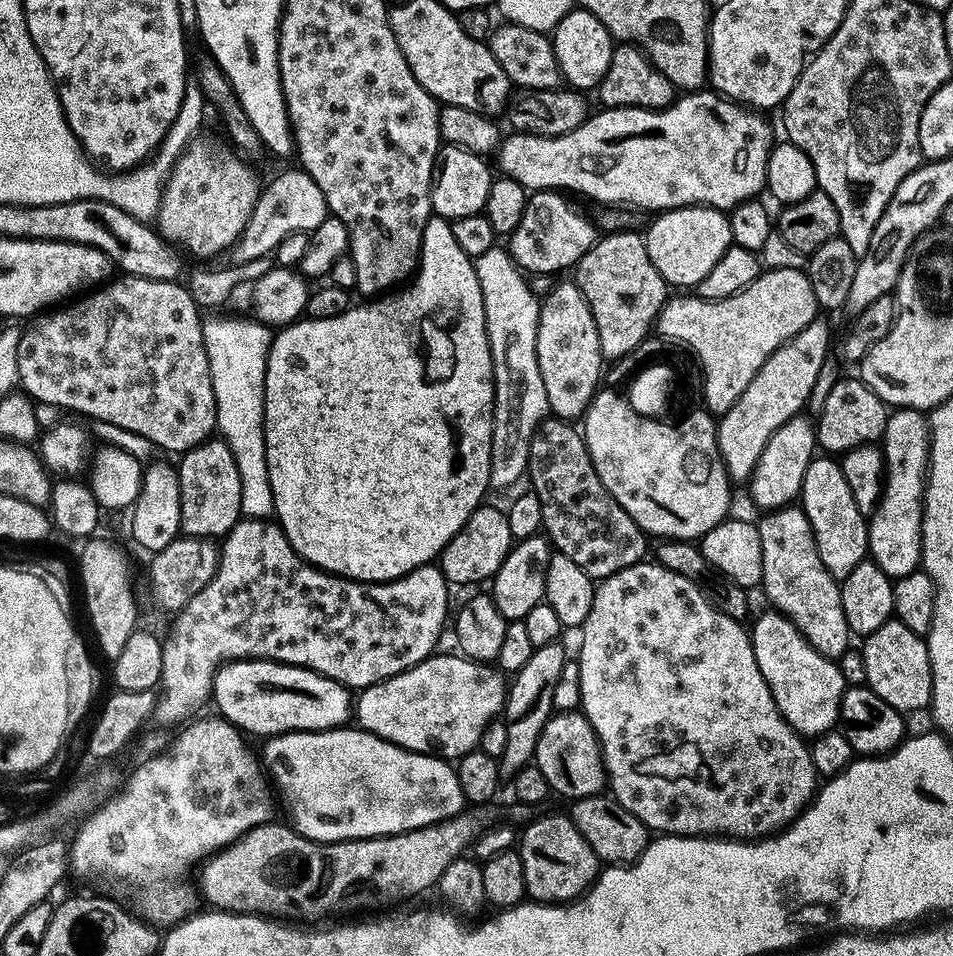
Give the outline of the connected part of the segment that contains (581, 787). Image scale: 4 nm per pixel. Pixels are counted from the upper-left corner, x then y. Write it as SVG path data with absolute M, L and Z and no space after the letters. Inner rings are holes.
M583 711L556 712L551 716L538 738L534 762L546 774L549 789L555 795L557 792L569 796L569 801L598 796L605 791L606 773L600 743Z

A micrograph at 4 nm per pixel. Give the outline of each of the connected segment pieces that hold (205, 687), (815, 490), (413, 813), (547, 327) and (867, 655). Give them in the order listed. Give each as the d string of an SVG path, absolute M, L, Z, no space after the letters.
M241 518L237 524L230 529L228 535L223 537L219 545L220 564L216 567L214 578L186 606L175 613L172 624L172 633L169 634L168 640L163 641L164 649L162 650L162 676L158 685L158 695L155 697L154 720L160 724L181 725L187 721L196 708L204 703L209 703L212 694L212 683L216 677L216 672L220 665L233 660L277 660L280 664L293 664L299 668L308 668L320 676L330 678L338 682L342 687L349 690L363 690L374 686L383 680L388 680L391 676L398 675L399 672L406 671L408 668L420 664L434 651L434 646L440 638L440 632L444 628L446 618L450 616L448 604L450 602L451 587L448 580L442 574L439 565L435 563L425 564L416 568L410 574L406 574L397 580L387 580L381 584L367 584L361 580L347 580L345 576L335 576L333 572L323 572L321 568L313 568L311 564L301 558L296 553L294 546L286 538L286 534L280 529L279 523L271 519L253 520L251 518Z
M828 454L813 458L806 466L798 500L810 522L826 570L837 582L844 580L846 574L869 555L868 520L858 502L854 502L854 494L850 494L850 485L846 483L846 474L842 474L839 461Z
M341 726L322 732L284 732L282 735L269 737L263 744L265 746L262 758L265 767L269 770L273 783L276 782L286 802L293 820L291 820L292 826L296 832L312 841L332 843L342 840L362 840L366 837L393 836L395 833L409 832L410 830L418 830L422 826L436 824L439 820L448 820L451 816L456 816L459 812L464 811L466 807L462 786L456 777L455 767L449 761L438 756L427 756L421 752L409 751L361 728Z
M568 278L561 282L556 282L551 290L543 297L540 305L540 321L538 322L538 342L536 343L536 353L538 354L538 370L542 374L542 386L546 386L546 398L549 405L556 406L560 404L560 408L570 415L579 417L585 411L587 405L592 403L598 389L602 384L602 373L606 368L606 357L602 354L600 343L598 342L598 326L594 322L594 314L590 310L590 302L586 302L586 298L582 294L582 290L576 285L575 279Z
M890 619L874 634L863 637L862 653L866 666L867 687L872 689L882 702L894 706L901 714L920 712L932 703L932 667L927 639L898 619Z

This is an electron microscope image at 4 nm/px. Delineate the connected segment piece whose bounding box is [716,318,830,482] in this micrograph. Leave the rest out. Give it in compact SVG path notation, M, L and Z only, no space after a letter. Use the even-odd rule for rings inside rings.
M823 318L811 320L794 338L790 338L766 362L762 370L750 378L746 390L732 403L730 410L719 417L716 441L720 447L720 459L733 481L747 482L752 479L752 471L774 430L778 430L786 421L805 411L812 395L814 382L822 366L829 363L828 324Z

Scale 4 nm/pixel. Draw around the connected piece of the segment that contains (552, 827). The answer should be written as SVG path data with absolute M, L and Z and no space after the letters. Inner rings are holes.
M568 814L539 816L523 825L518 836L518 851L526 874L526 893L533 901L542 904L579 900L596 880L602 868L601 861Z

